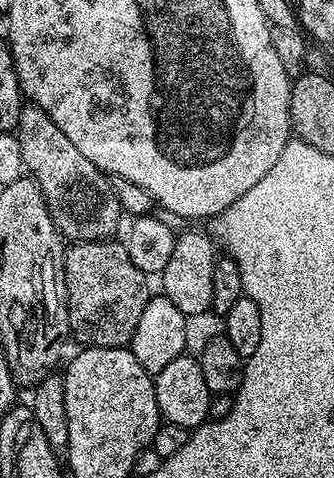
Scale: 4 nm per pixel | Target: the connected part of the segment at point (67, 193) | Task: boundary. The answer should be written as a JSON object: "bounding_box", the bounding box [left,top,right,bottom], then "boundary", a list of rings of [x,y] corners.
{"bounding_box":[17,104,121,243],"boundary":[[[27,104],[19,111],[19,125],[17,133],[21,140],[21,156],[23,157],[24,167],[29,171],[30,177],[34,178],[35,183],[41,188],[45,196],[45,202],[49,208],[55,227],[64,239],[72,243],[77,242],[106,242],[116,237],[115,229],[119,226],[121,211],[119,201],[111,187],[111,178],[93,164],[86,156],[81,156],[77,148],[69,141],[69,136],[49,120],[49,116],[40,106]]]}

